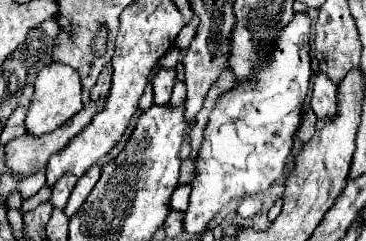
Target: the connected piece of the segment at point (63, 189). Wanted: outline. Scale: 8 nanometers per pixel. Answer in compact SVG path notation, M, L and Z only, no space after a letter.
M64 174L64 176L54 184L50 202L52 202L56 208L64 208L64 206L66 206L68 198L70 198L70 192L72 192L72 188L74 188L74 184L76 184L76 180L78 180L78 178L76 178L74 174Z

